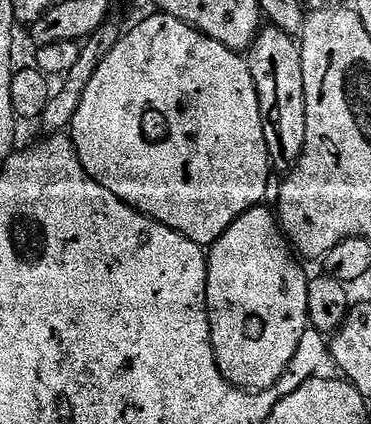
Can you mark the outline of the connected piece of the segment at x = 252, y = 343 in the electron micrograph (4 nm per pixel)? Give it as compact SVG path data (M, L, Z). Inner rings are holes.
M267 207L242 213L210 246L206 259L207 312L211 314L211 342L221 375L239 389L272 389L297 355L297 343L309 328L309 273L299 266L300 258L293 252L278 216Z

